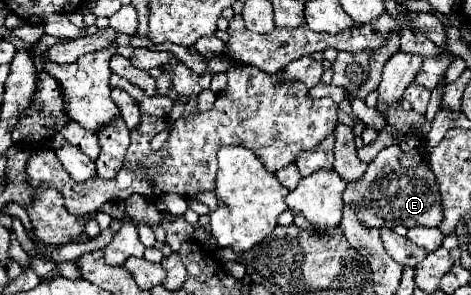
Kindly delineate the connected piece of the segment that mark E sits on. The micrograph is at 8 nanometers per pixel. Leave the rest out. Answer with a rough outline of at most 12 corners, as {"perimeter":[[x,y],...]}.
{"perimeter":[[388,146],[344,190],[366,226],[438,226],[426,160],[400,166]]}

